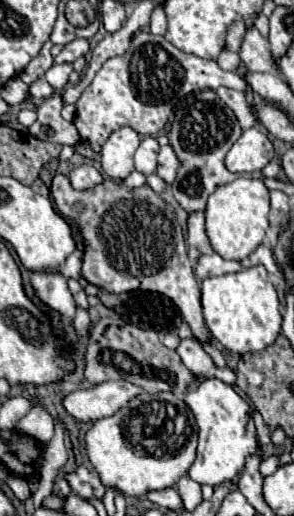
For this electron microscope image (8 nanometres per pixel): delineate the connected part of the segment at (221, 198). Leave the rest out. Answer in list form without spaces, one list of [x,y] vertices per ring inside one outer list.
[[[235,178],[233,182],[219,186],[207,200],[205,220],[207,236],[217,254],[227,260],[247,258],[265,238],[269,228],[269,190],[263,180],[255,178]]]

